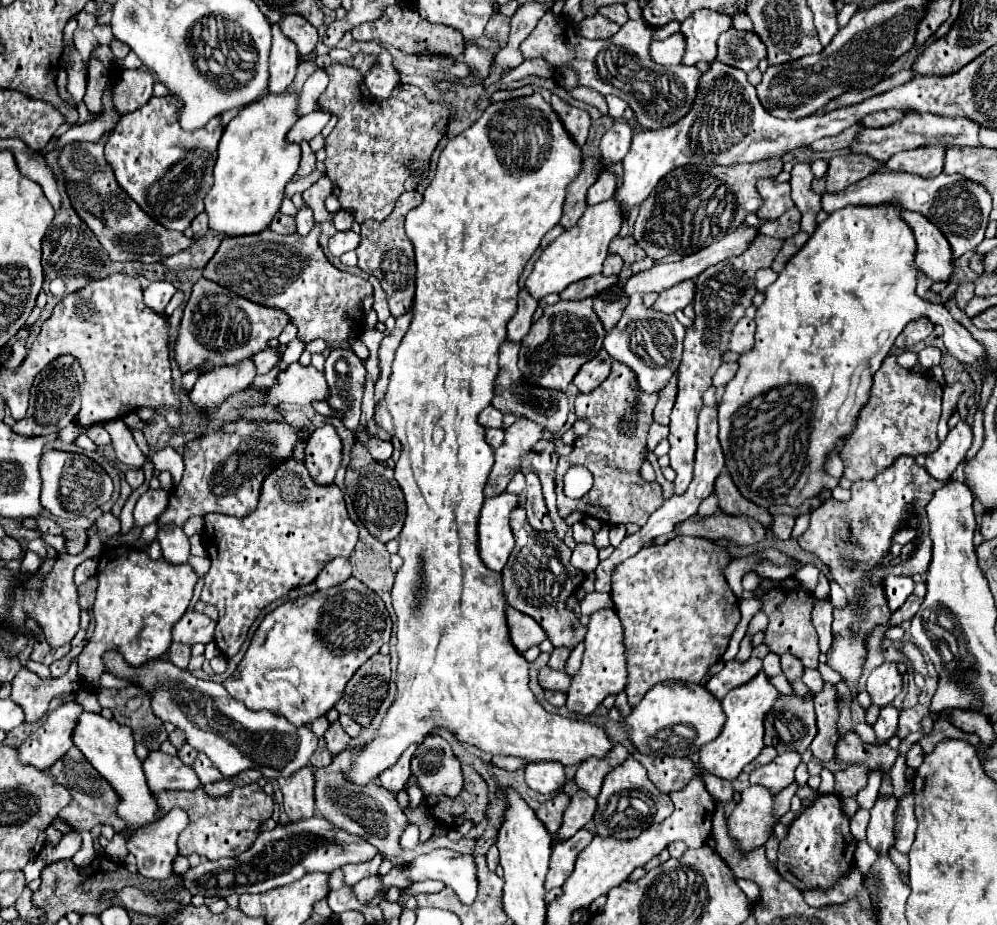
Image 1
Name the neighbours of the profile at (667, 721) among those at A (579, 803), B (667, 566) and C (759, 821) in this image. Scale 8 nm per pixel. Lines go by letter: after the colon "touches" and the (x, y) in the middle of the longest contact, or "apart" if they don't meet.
A: apart
B: touches (663, 682)
C: apart

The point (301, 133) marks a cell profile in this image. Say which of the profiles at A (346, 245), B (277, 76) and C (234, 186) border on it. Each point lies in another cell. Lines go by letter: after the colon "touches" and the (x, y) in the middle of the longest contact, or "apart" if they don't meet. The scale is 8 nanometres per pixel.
A: apart
B: apart
C: touches (288, 133)

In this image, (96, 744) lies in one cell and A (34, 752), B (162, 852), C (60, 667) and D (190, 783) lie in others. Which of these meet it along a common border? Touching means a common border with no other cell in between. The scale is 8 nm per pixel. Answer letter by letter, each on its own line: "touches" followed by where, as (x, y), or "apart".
A: touches (75, 728)
B: touches (141, 829)
C: apart
D: touches (146, 779)

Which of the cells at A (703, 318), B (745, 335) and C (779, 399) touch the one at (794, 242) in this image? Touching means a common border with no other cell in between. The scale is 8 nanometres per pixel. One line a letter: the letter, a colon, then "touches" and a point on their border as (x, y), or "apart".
A: touches (777, 254)
B: apart
C: touches (794, 255)

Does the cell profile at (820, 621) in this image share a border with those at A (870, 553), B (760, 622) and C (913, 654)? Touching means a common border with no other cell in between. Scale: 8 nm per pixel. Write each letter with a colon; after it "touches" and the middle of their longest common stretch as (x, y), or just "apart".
A: touches (831, 632)
B: apart
C: apart

